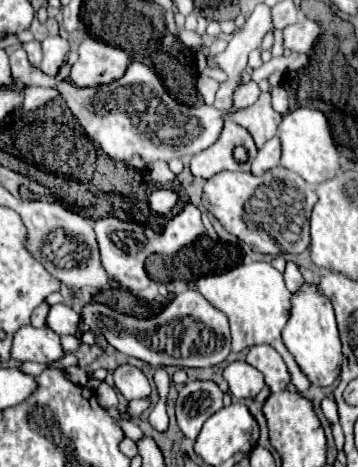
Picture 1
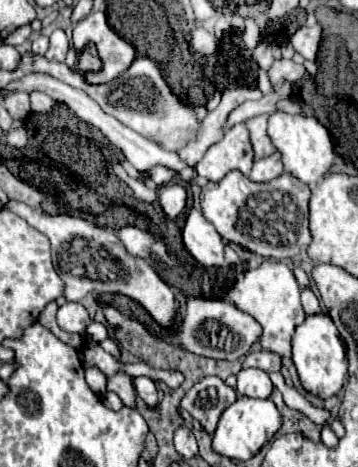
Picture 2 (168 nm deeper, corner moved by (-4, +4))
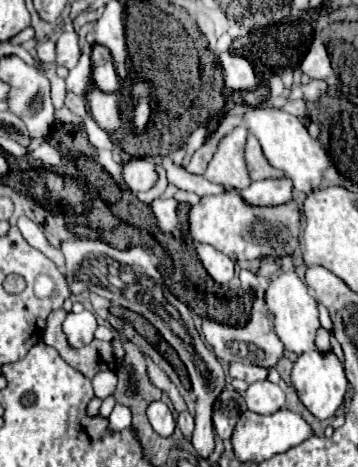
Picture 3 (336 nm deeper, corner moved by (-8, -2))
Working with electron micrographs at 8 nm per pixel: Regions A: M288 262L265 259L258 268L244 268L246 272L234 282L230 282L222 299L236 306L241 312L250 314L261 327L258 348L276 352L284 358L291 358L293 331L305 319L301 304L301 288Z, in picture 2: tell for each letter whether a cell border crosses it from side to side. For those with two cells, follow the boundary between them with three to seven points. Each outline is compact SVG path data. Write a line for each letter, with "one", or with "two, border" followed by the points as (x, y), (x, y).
A: one

